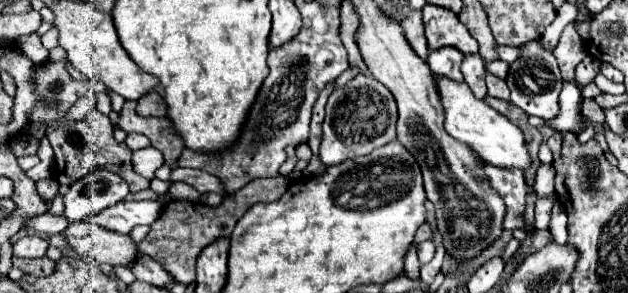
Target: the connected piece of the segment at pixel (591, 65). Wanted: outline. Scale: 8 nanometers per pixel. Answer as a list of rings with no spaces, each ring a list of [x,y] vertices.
[[[586,56],[578,66],[576,66],[576,84],[582,88],[594,80],[594,76],[600,72],[600,60],[594,56]]]

